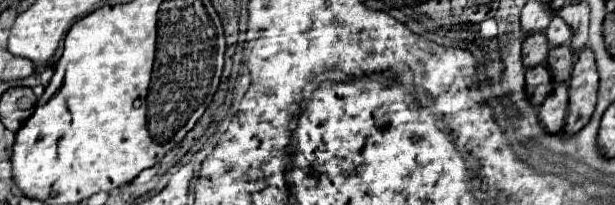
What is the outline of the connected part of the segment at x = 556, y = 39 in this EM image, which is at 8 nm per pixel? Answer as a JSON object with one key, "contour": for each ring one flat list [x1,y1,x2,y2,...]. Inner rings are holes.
{"contour":[[554,17,546,29,546,37,550,45,568,45,570,43,570,27,566,27,562,17]]}

